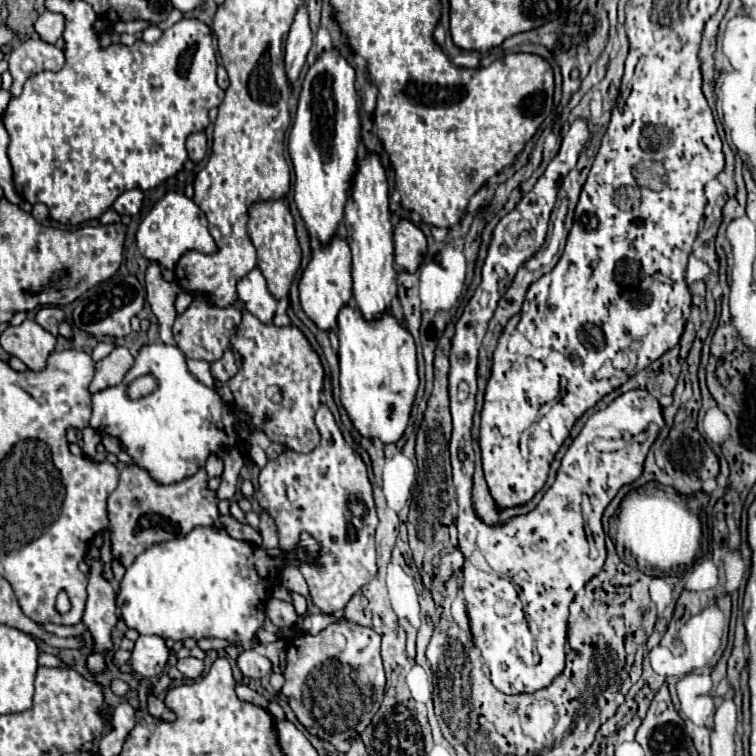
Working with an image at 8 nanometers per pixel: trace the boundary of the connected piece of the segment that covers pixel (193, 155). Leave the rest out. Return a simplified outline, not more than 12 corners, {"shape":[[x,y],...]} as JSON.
{"shape":[[190,133],[188,157],[198,163],[206,155],[206,133]]}

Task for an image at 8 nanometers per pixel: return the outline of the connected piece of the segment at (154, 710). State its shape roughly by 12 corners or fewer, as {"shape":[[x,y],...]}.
{"shape":[[148,693],[148,711],[164,721],[174,721],[176,715],[162,699]]}

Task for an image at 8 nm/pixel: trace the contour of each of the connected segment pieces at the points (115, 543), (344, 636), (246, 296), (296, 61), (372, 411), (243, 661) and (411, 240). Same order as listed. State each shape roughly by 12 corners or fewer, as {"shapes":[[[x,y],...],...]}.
{"shapes":[[[138,465],[108,497],[112,557],[212,527],[206,469],[158,485]],[[352,621],[286,647],[282,695],[346,753],[384,697],[380,635]],[[260,269],[238,281],[238,299],[260,323],[276,315],[276,299]],[[306,3],[286,41],[286,75],[296,81],[312,47]],[[390,313],[338,315],[340,403],[396,443],[418,391],[416,345]],[[248,649],[238,657],[244,677],[262,679],[272,671],[262,651]],[[410,221],[394,231],[394,259],[414,273],[426,255],[426,237]]]}

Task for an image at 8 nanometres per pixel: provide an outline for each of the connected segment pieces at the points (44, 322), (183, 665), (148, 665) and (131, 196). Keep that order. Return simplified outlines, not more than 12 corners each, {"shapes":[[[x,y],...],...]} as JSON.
{"shapes":[[[42,307],[36,323],[52,335],[58,335],[58,325],[64,321],[60,307]],[[196,657],[178,659],[184,677],[198,679],[204,663]],[[140,635],[132,651],[132,669],[156,677],[168,661],[158,635]],[[140,189],[124,191],[112,205],[120,215],[138,215]]]}

